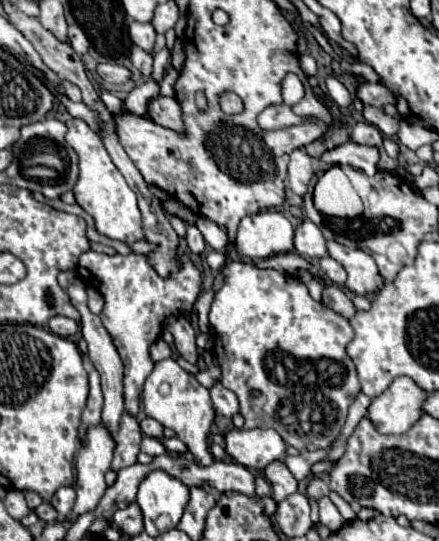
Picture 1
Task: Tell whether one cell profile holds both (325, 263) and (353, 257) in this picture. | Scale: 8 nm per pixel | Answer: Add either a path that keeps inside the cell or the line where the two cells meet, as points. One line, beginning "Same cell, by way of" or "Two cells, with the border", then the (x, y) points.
Two cells, with the border (329, 257), (332, 257), (334, 260), (337, 260), (340, 264), (342, 264), (342, 266), (346, 267), (348, 277), (344, 286)

